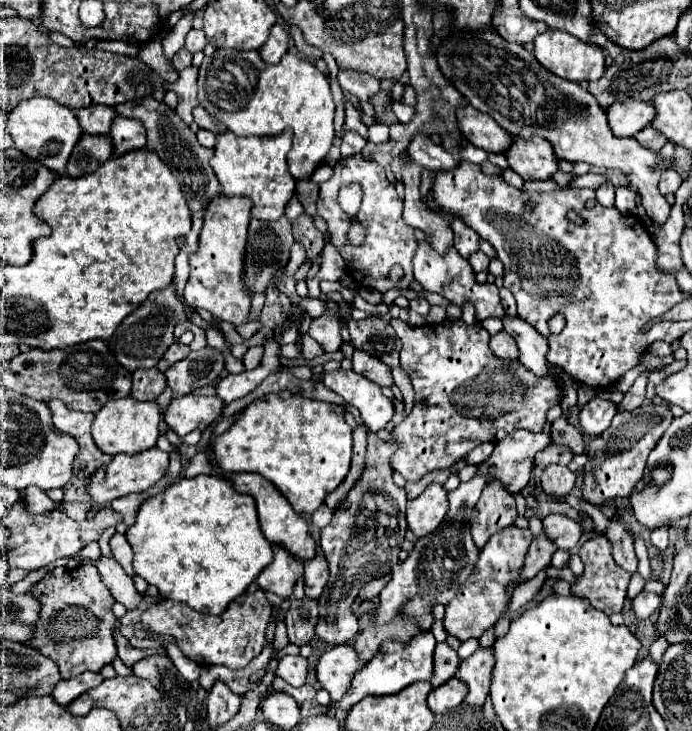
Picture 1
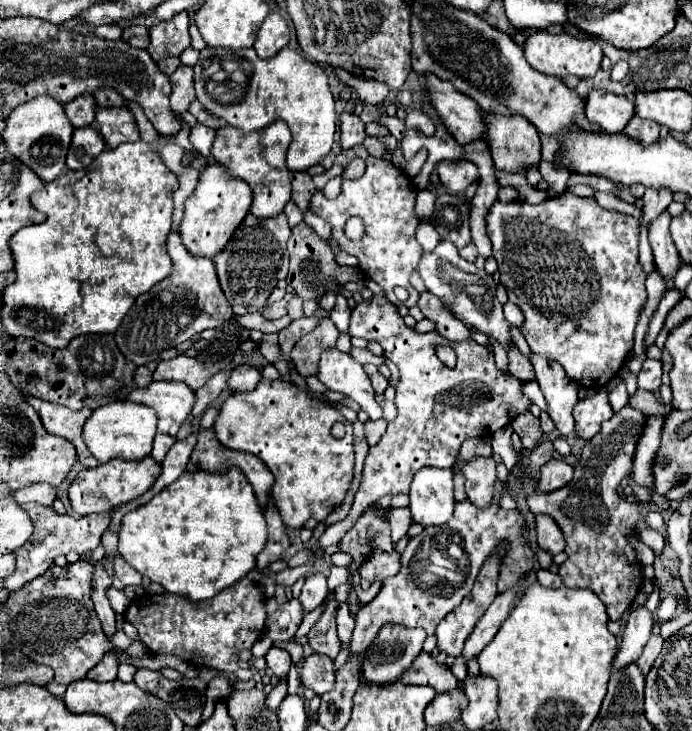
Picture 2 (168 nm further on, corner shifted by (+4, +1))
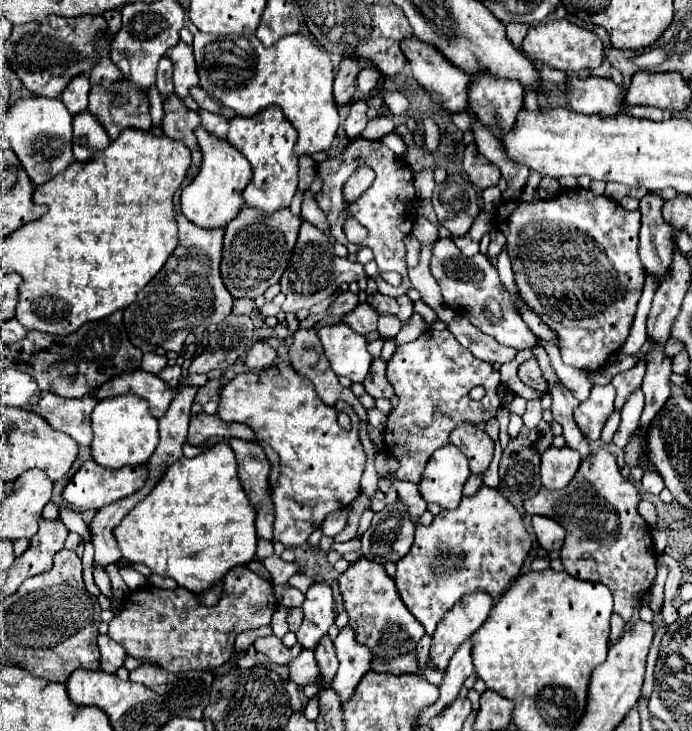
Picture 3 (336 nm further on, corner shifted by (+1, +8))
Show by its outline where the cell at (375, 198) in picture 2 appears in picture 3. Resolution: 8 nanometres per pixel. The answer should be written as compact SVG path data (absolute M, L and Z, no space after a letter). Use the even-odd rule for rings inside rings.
M359 139L351 145L347 145L337 157L319 163L317 171L323 177L323 189L321 189L321 193L317 193L317 203L323 209L323 213L327 215L327 221L331 225L331 229L329 229L331 235L339 243L343 243L349 249L349 253L357 253L361 247L369 247L375 253L375 261L377 261L379 269L377 269L377 275L373 279L379 285L379 293L383 293L387 297L405 295L407 289L411 289L411 283L407 277L403 239L411 233L411 227L413 227L413 221L417 215L417 205L419 205L417 195L415 195L415 187L413 187L413 169L399 155L395 155L389 147L385 147L381 141ZM359 165L373 167L377 177L375 177L373 185L355 203L347 205L343 199L341 187ZM347 217L355 217L363 227L367 227L369 237L365 239L363 245L353 245L347 241L347 237L343 233L343 225L345 225ZM387 271L397 271L401 275L403 283L399 287L387 285L381 277L381 273L387 273Z

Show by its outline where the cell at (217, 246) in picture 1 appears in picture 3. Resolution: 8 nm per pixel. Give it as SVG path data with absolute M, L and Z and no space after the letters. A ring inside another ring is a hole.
M203 127L195 129L195 135L203 151L203 163L197 177L181 193L181 211L199 227L227 227L245 205L241 193L253 177L251 165L239 151L235 151L235 147L227 139L219 139Z

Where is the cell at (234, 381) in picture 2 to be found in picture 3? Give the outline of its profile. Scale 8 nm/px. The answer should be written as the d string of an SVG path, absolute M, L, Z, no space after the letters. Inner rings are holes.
M257 341L257 343L251 347L251 351L247 353L245 363L247 363L251 369L265 369L265 367L273 365L275 357L277 357L277 351L275 351L269 343Z

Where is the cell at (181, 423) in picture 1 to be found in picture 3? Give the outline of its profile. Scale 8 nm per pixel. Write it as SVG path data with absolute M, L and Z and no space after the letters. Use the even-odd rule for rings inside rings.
M135 369L131 373L121 373L119 377L113 377L111 381L103 383L93 397L97 399L107 399L123 393L133 393L143 397L149 403L149 411L153 417L163 417L163 413L169 409L171 397L175 397L175 389L167 389L159 377L153 373L147 373L143 369Z

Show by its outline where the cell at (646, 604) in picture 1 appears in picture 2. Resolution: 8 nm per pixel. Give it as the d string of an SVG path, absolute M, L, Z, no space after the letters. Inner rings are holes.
M646 606L634 608L626 620L624 634L622 634L622 644L618 648L616 660L614 660L614 670L620 670L628 666L630 662L636 662L638 656L642 654L644 644L648 642L654 626L654 616Z

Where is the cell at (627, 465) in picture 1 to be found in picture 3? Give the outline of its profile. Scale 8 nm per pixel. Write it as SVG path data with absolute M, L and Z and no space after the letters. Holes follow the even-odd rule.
M591 455L583 459L577 475L565 489L541 489L535 497L525 501L529 515L543 515L563 525L567 531L561 549L565 571L571 577L609 587L615 599L615 613L625 623L631 621L635 609L641 607L643 595L653 585L657 563L651 531L647 533L649 525L637 511L639 501L641 493L619 473L613 455Z

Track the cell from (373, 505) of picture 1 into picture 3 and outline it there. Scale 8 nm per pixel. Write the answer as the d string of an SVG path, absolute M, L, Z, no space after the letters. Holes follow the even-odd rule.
M323 637L323 641L319 643L319 647L315 649L315 659L319 663L321 669L321 677L319 677L319 687L325 689L331 685L335 673L337 673L337 657L335 657L335 647L331 643L329 637Z

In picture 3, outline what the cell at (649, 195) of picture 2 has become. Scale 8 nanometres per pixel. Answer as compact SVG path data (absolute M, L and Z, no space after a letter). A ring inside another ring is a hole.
M651 193L641 199L639 207L643 215L639 259L645 275L653 275L657 281L663 281L675 255L675 229L663 221L661 207L663 199Z

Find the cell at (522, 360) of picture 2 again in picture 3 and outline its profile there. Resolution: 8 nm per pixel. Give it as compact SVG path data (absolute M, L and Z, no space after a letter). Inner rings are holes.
M529 359L529 361L525 361L525 363L519 365L519 379L527 387L531 387L535 391L547 391L547 383L543 381L541 369L539 369L539 365L537 365L535 359Z

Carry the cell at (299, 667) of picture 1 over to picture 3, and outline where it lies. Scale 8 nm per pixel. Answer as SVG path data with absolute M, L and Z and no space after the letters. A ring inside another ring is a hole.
M275 635L259 637L259 639L253 643L253 647L255 647L257 653L263 653L265 657L269 657L269 659L271 659L273 663L277 663L277 665L287 665L293 657L297 657L297 655L301 653L301 645L299 645L299 643L289 649L289 647L285 647L285 645L281 643L281 639L275 637Z

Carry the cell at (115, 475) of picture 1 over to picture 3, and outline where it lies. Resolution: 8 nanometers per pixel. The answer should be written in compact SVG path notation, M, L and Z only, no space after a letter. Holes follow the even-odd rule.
M89 459L79 467L79 471L71 477L67 487L63 489L63 499L75 511L95 511L95 509L101 509L103 505L109 505L111 501L123 499L129 493L139 491L145 479L147 479L145 465L139 465L139 469L103 469L93 459Z

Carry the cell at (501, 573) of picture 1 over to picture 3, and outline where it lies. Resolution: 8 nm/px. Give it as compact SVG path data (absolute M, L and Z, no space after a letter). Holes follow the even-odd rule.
M471 593L471 597L459 601L459 605L455 605L455 609L451 609L451 613L439 621L429 651L429 659L439 671L447 669L461 643L487 621L491 607L491 597L485 593Z

